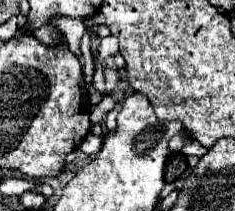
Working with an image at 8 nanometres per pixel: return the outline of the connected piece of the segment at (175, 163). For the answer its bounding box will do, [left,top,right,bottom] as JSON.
[165,152,187,182]

